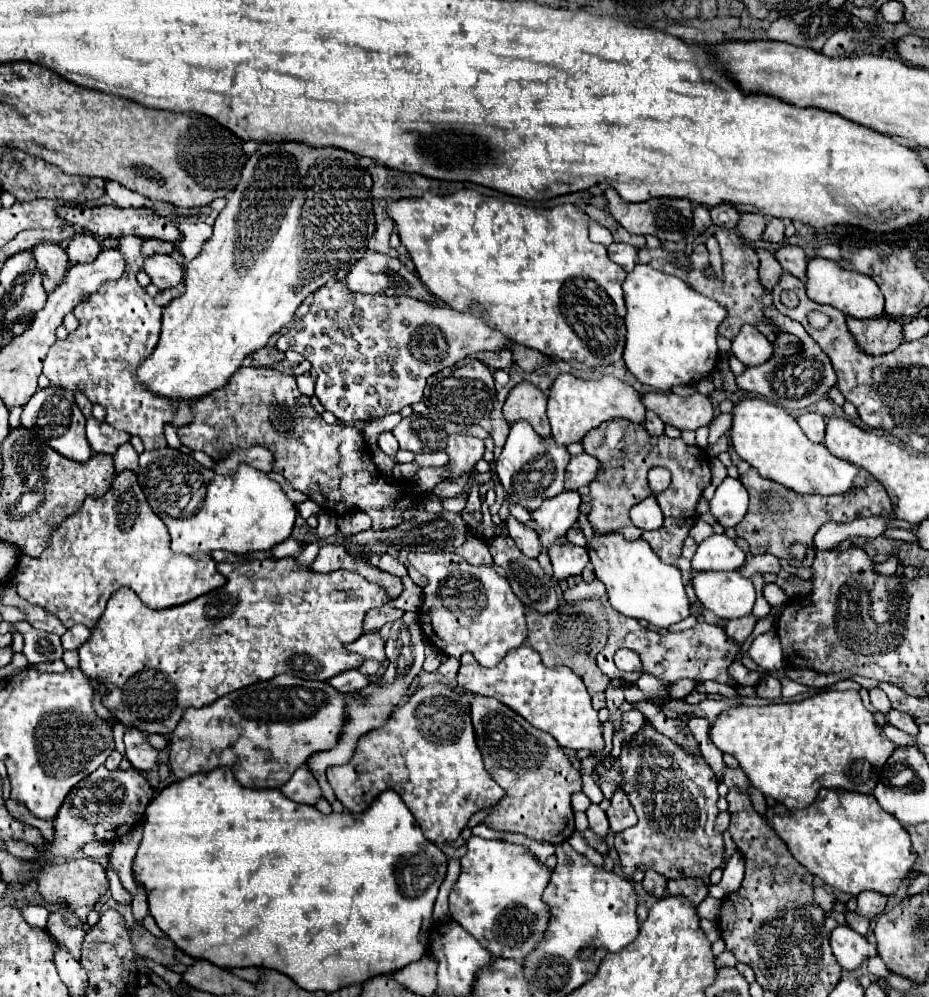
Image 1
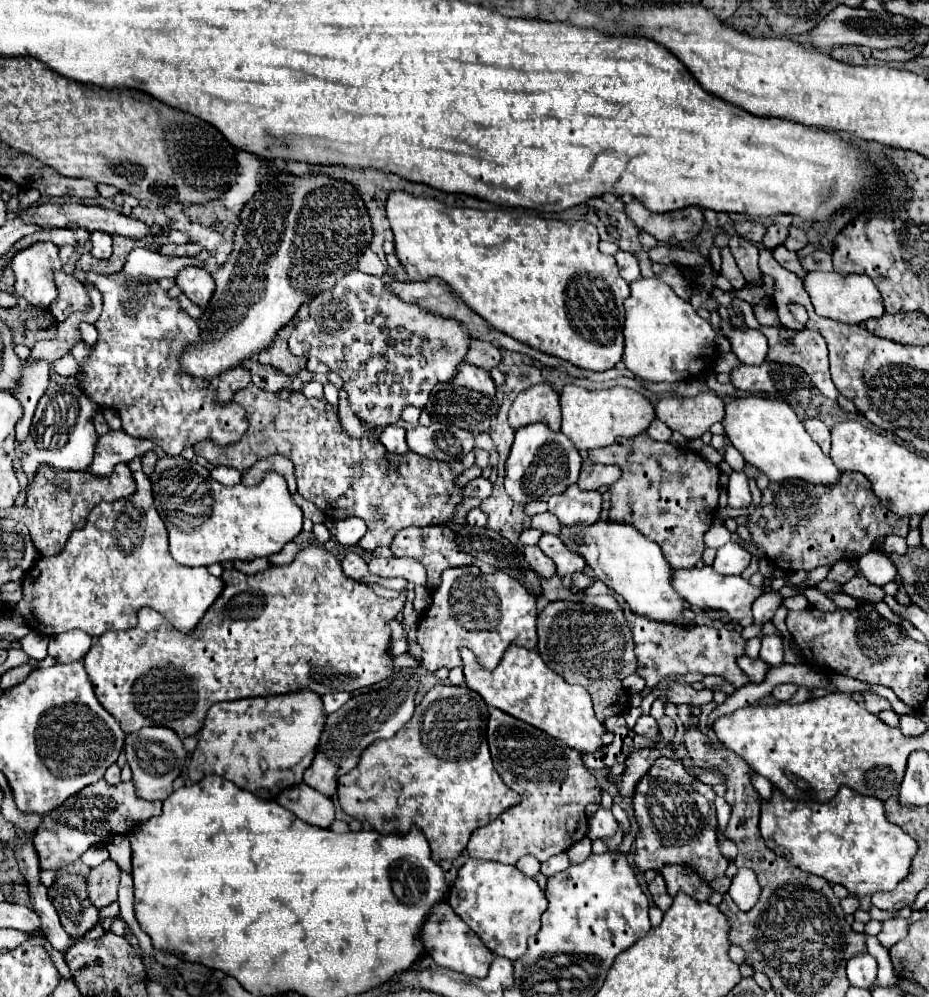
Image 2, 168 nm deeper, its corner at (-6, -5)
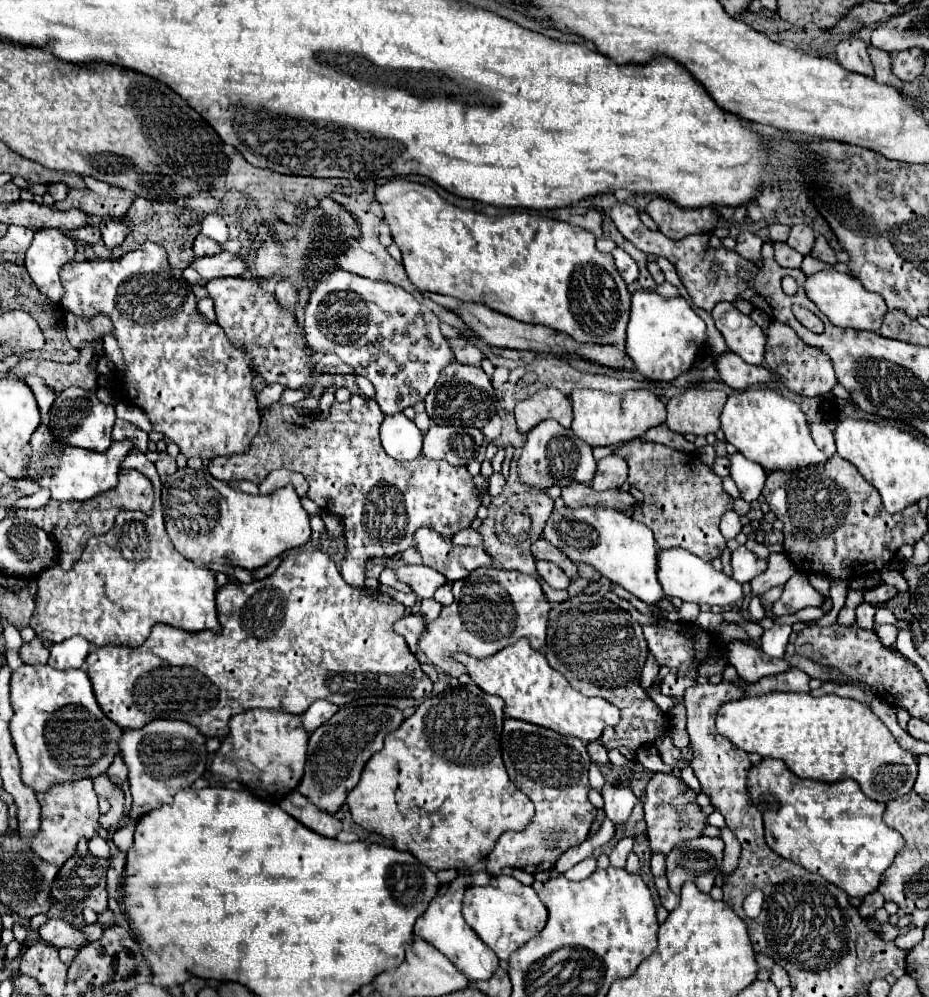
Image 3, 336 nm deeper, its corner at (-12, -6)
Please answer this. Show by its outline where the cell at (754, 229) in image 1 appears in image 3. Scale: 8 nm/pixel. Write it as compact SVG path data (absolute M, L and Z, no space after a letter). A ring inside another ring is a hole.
M805 224L793 226L787 244L791 248L795 248L797 252L801 252L803 256L807 256L813 250L813 244L815 244L815 232L809 226L805 226Z

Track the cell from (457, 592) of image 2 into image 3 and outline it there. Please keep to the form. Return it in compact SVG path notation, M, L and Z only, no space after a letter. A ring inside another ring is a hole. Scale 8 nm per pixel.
M479 568L467 578L451 584L455 602L441 610L435 622L427 624L425 634L419 640L419 648L439 670L461 676L463 666L451 658L453 652L465 652L475 658L487 658L497 650L515 644L519 638L529 638L531 648L541 650L547 638L549 602L541 590L541 584L515 570Z

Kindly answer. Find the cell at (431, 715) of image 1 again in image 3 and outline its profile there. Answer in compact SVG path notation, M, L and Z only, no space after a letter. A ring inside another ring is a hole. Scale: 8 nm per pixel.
M473 682L459 688L447 688L439 696L425 698L411 718L387 734L383 750L367 762L359 786L355 786L347 796L355 824L385 836L393 848L411 852L435 872L449 868L465 872L477 860L487 858L503 832L525 830L535 810L531 800L527 800L525 794L509 780L501 760L499 736L505 720L503 706L505 702L501 698L485 694Z

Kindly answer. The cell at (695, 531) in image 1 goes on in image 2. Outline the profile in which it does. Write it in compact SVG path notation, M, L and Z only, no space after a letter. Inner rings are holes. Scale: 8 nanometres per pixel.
M713 523L709 527L709 531L705 533L705 545L707 547L713 547L713 549L719 549L729 539L731 539L731 533L725 529L725 525L719 525L719 523Z

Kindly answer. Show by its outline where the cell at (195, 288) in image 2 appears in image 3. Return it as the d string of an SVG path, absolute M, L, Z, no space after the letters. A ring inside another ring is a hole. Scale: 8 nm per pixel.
M215 278L207 286L209 298L215 302L217 324L237 346L243 346L251 356L255 370L263 376L265 384L281 384L291 390L309 388L311 398L321 398L323 392L335 384L333 374L319 376L313 380L315 364L311 362L311 348L307 346L305 330L297 322L295 314L281 308L273 292L267 292L259 286L257 280L245 278Z

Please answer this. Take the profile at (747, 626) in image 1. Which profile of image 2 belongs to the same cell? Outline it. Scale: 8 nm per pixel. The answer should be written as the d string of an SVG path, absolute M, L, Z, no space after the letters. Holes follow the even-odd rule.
M775 591L763 593L763 595L753 603L753 619L755 619L753 625L761 627L763 623L771 621L773 615L775 615L775 611L777 611L777 607L779 607L781 603L783 603L783 597L777 595Z

